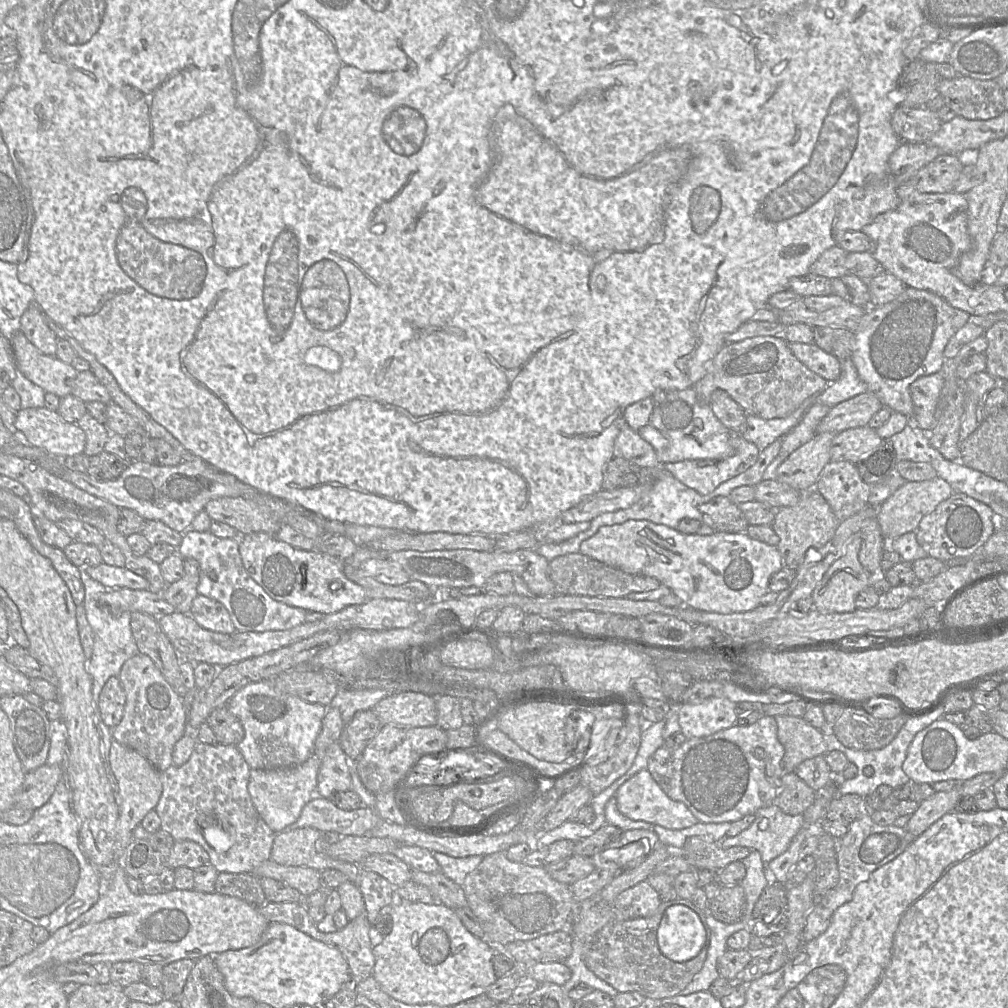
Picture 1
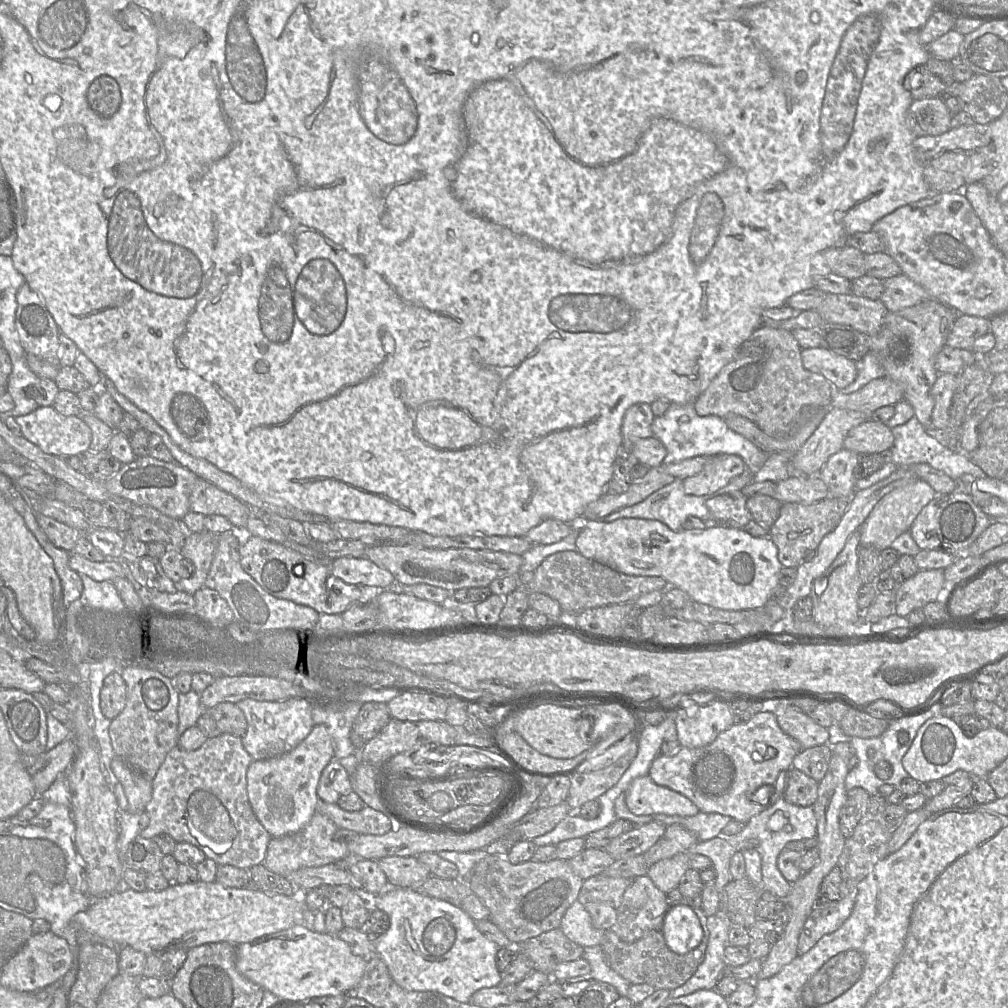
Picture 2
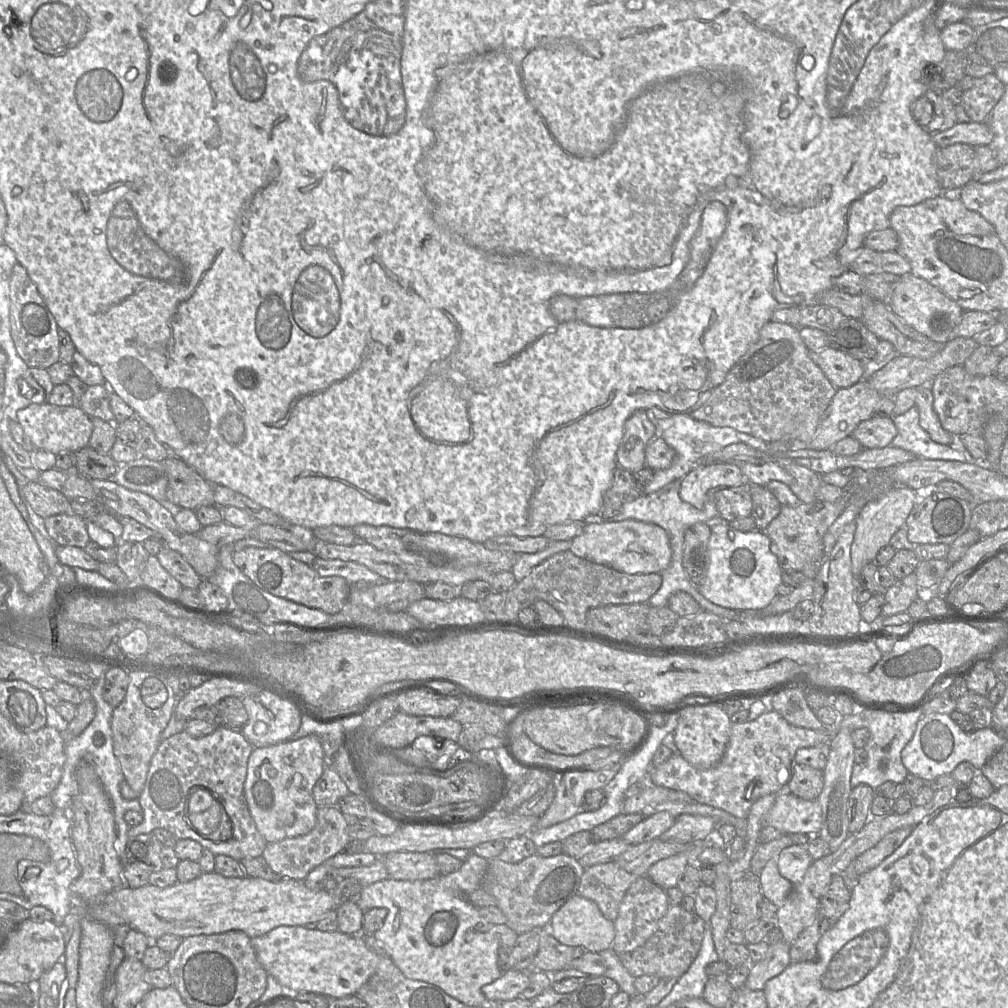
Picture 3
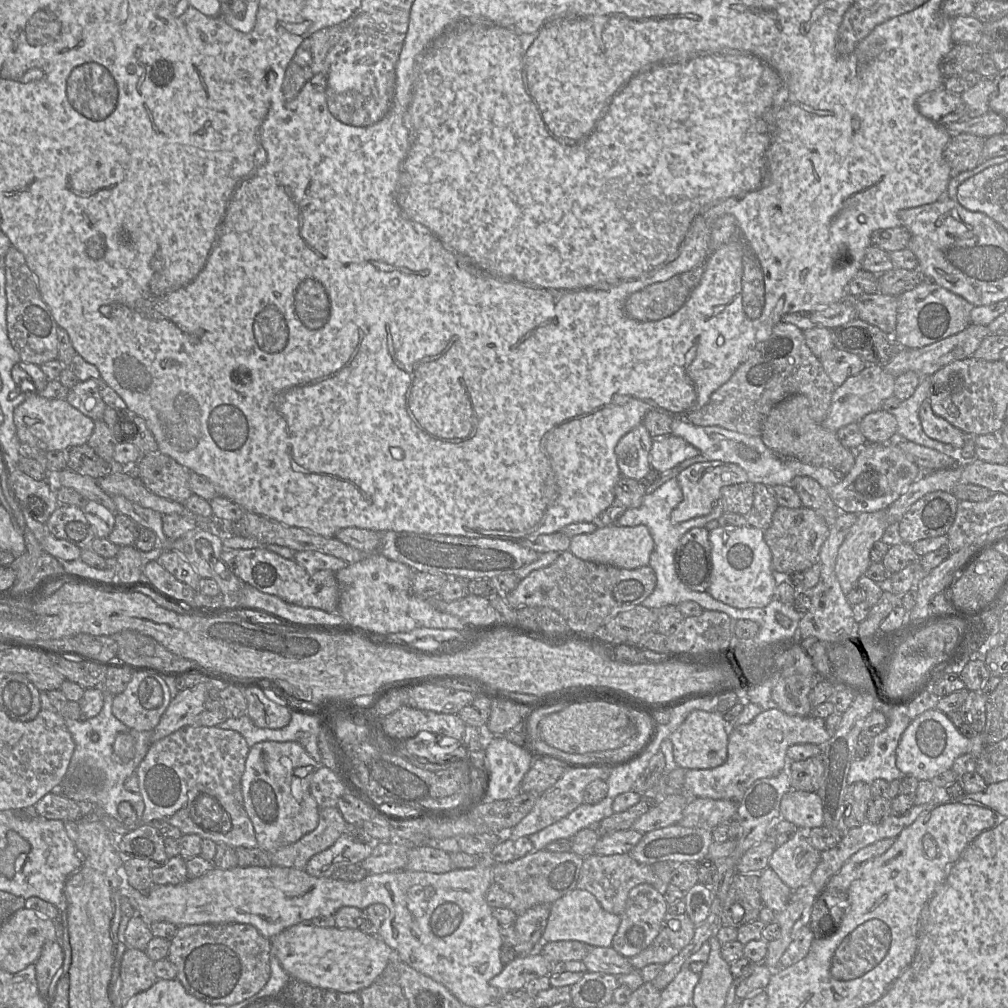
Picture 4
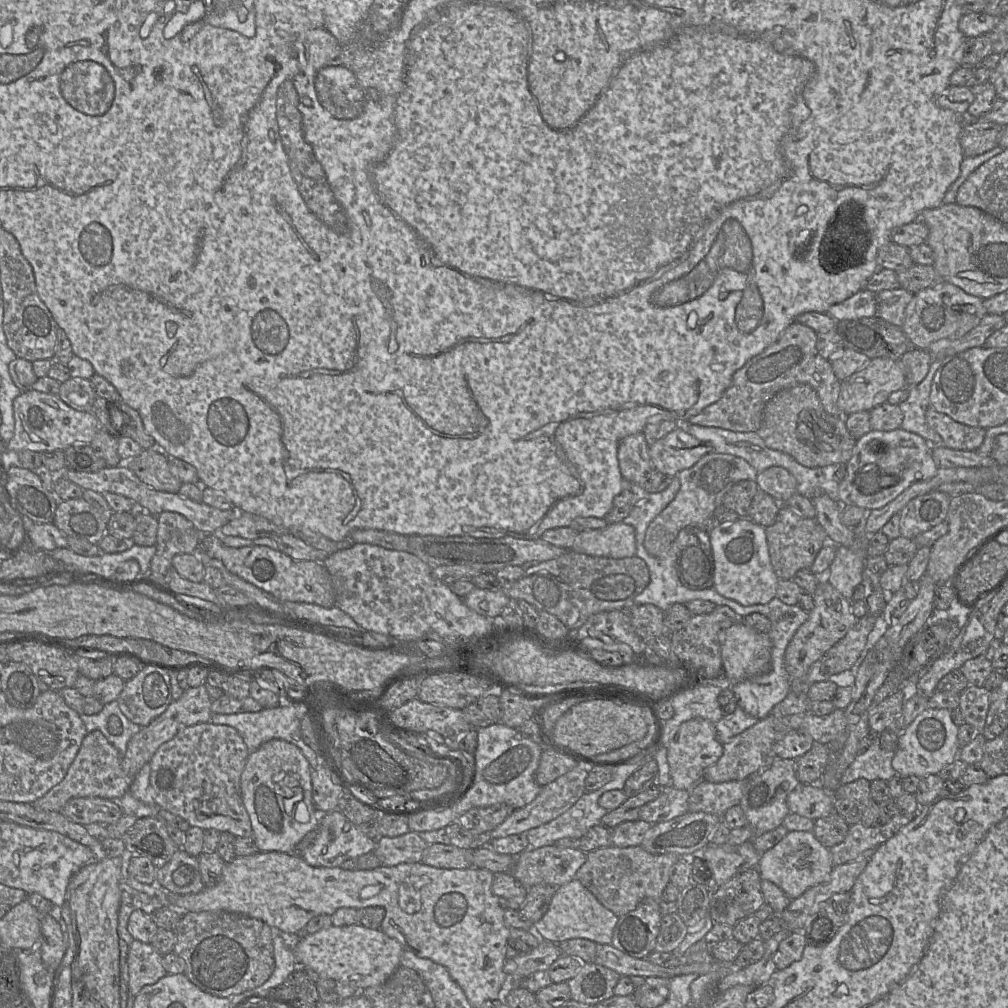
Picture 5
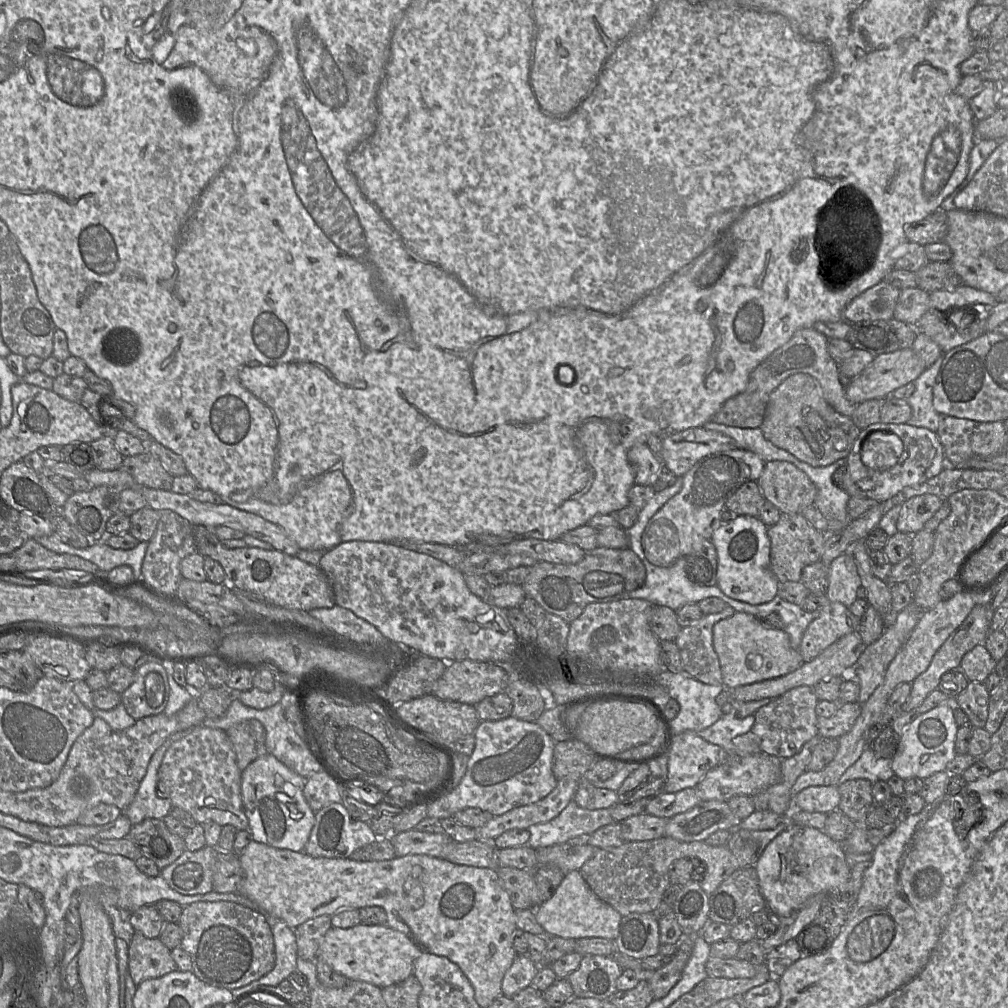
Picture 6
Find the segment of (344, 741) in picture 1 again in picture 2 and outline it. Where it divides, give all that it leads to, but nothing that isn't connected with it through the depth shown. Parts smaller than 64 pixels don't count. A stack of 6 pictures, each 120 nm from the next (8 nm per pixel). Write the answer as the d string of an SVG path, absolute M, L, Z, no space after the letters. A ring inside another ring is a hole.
M364 703L352 725L350 739L356 750L375 737L391 720L386 703Z

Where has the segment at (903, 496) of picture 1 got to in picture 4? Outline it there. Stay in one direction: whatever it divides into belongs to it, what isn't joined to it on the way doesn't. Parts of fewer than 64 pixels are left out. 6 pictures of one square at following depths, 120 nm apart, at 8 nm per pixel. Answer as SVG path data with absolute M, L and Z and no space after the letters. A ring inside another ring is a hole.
M887 510L860 513L857 521L839 548L835 573L841 589L847 595L858 586L858 580L870 566L870 551L882 539L888 527Z

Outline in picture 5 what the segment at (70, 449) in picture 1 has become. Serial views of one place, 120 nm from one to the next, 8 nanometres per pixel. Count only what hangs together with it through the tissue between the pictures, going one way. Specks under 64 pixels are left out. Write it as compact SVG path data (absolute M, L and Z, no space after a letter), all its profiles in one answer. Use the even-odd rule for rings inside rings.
M34 389L22 391L14 399L13 414L15 419L14 436L5 445L6 450L9 451L34 451L38 453L54 450L64 451L73 444L90 444L99 431L99 421L92 413L75 410L63 402L58 395L43 393Z

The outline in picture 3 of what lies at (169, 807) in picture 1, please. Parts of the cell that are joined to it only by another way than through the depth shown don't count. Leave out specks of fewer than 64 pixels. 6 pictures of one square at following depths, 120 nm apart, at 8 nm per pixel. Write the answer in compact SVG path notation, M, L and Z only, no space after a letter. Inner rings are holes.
M226 726L217 727L211 734L200 738L194 738L183 730L164 739L150 761L146 781L138 797L143 820L129 828L128 836L163 828L177 839L197 841L214 855L226 855L237 861L261 856L267 842L259 833L244 796L247 763L253 749L240 731ZM199 789L208 789L220 802L220 824L214 832L206 835L197 833L189 818L190 797Z

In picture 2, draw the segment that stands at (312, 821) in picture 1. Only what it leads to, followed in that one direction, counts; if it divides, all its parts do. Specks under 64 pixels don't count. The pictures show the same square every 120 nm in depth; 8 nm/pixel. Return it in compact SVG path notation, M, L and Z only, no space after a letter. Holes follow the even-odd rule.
M318 798L316 812L327 816L339 829L352 830L358 834L384 835L393 829L391 818L369 806L349 812L341 809L337 803L326 803Z

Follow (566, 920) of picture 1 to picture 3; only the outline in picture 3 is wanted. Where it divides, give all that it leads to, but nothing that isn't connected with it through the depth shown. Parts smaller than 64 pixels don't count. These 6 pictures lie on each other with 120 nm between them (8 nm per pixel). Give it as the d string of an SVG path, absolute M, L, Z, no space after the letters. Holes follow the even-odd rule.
M535 853L513 864L495 858L489 861L481 888L496 898L496 906L507 918L506 924L520 935L537 927L548 927L553 914L578 894L584 870L577 858L564 853L552 857Z

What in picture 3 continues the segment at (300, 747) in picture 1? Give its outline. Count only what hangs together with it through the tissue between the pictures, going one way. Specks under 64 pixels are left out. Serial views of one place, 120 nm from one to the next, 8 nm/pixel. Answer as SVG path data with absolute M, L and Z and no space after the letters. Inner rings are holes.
M266 690L242 698L248 721L241 729L245 739L255 747L266 747L289 740L301 725L301 716L296 704L282 696Z

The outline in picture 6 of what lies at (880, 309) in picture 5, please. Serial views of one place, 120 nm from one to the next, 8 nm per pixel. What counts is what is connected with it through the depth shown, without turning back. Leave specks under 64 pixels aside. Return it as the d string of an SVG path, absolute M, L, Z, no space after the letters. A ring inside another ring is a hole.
M917 287L901 289L893 318L915 326L929 307L929 296Z

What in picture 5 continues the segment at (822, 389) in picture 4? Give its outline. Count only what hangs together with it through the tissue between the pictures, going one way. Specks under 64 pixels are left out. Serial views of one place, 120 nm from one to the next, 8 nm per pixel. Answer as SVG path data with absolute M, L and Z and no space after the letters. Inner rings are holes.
M794 321L774 343L734 373L730 386L719 400L690 417L688 423L734 432L756 432L761 426L766 403L779 391L797 384L811 386L828 413L842 415L838 408L841 381L835 376L831 362L819 354L816 340L817 333L813 329Z

